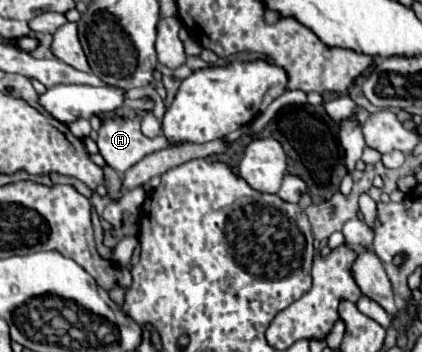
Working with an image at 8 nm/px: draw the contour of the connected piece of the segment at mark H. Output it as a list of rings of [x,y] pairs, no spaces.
[[[141,113],[101,119],[97,147],[107,165],[119,173],[133,167],[133,163],[141,161],[145,155],[169,145],[165,135],[149,139],[141,133]]]

